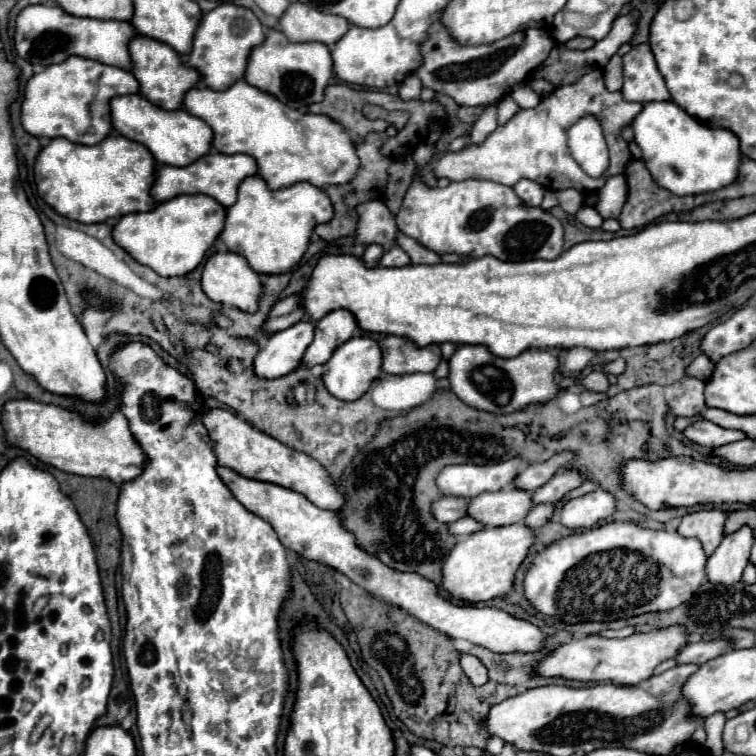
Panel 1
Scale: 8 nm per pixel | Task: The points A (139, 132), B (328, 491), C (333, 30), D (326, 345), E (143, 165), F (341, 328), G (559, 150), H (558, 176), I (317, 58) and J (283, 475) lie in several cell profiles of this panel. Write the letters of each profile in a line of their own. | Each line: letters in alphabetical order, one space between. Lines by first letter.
A
B J
C
D F
E
G H
I

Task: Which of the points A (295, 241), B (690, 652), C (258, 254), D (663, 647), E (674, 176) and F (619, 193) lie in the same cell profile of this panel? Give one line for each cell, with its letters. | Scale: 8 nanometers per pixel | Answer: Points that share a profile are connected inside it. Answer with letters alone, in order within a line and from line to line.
A C
B
D
E
F

